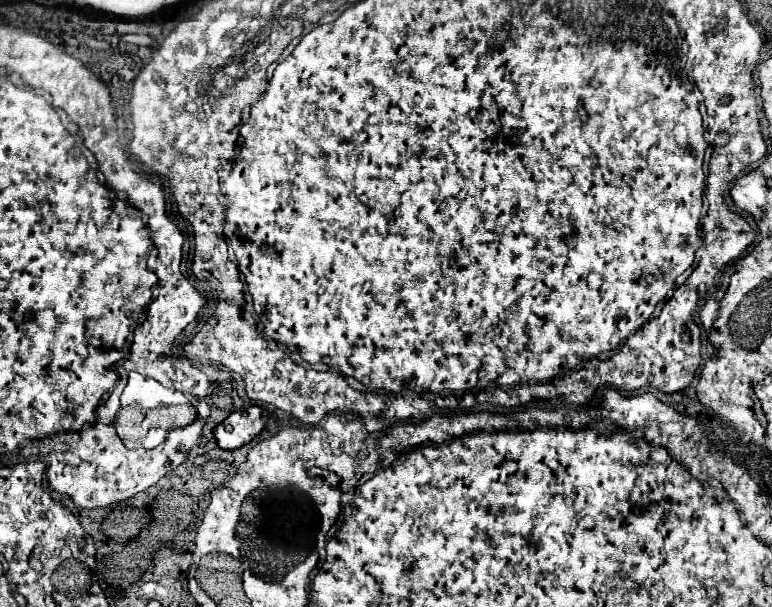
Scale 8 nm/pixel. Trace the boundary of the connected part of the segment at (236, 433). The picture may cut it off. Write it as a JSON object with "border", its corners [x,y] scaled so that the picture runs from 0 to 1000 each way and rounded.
{"border":[[[333,667],[299,680],[291,694],[286,694],[276,707],[281,733],[294,743],[310,740],[312,733],[328,727],[338,713],[346,690],[348,690],[348,680]]]}

